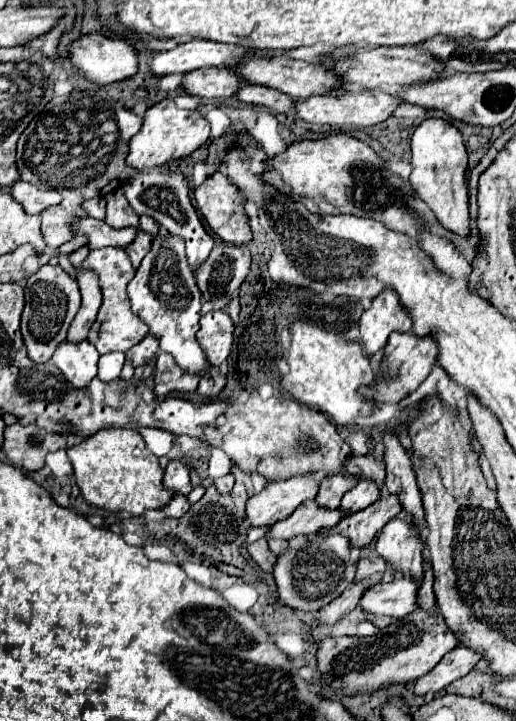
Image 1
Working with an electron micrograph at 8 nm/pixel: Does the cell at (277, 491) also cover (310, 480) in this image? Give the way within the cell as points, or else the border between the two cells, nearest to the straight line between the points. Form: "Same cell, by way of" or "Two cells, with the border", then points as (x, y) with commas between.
Same cell, by way of (291, 484)

